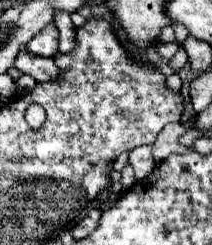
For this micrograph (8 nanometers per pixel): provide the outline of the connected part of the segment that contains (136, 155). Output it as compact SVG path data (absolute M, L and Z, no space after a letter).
M142 145L130 151L129 164L132 165L137 181L143 180L152 172L156 163L152 156L153 145Z

